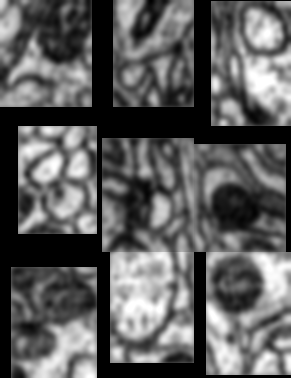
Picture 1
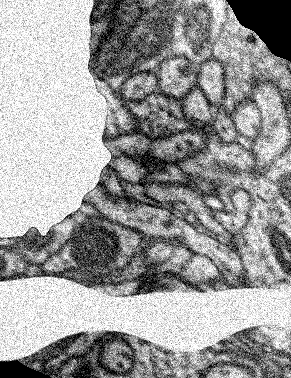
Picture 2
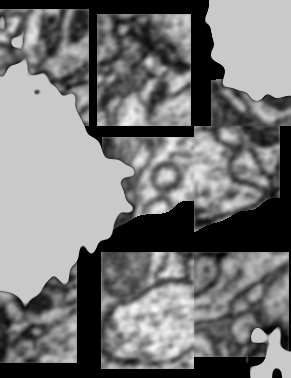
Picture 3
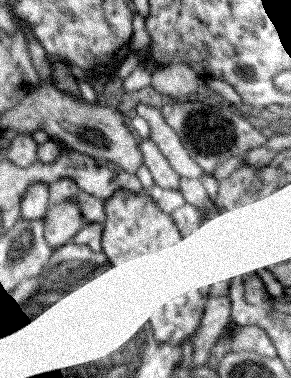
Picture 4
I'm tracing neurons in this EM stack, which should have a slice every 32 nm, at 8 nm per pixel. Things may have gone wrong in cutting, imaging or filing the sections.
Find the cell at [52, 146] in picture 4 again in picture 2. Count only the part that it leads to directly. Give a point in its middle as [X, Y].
[224, 129]

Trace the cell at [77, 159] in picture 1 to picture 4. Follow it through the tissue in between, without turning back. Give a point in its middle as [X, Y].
[63, 190]

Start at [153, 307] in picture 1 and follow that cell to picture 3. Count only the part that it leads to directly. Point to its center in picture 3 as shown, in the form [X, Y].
[170, 319]

